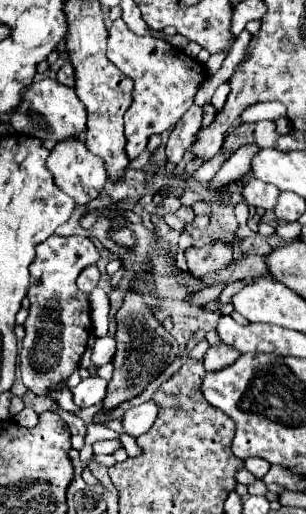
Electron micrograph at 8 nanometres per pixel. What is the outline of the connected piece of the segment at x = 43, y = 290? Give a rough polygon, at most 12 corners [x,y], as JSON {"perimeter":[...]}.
{"perimeter":[[51,235],[31,265],[23,383],[45,395],[91,333],[75,279],[101,259],[89,237]]}

